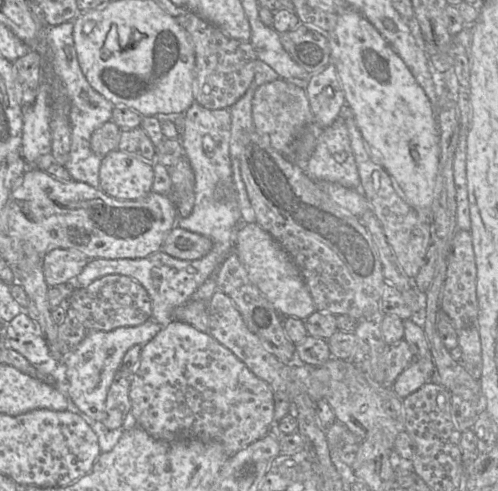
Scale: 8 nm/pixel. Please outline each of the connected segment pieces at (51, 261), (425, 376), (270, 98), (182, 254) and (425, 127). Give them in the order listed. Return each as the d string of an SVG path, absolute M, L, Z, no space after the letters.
M54 248L42 258L44 278L49 287L73 283L91 259L74 249Z
M414 359L414 361L397 377L392 389L401 398L418 390L432 380L434 364L431 359Z
M276 79L260 85L252 99L252 120L255 131L266 136L271 146L287 157L289 146L313 123L309 101L305 90L285 79Z
M174 227L164 239L161 251L181 260L194 260L209 254L212 247L209 238Z
M358 10L340 16L335 28L328 33L330 62L336 67L345 94L345 105L353 111L357 127L371 151L371 159L397 181L411 207L417 212L431 213L439 164L440 131L429 98L399 55Z

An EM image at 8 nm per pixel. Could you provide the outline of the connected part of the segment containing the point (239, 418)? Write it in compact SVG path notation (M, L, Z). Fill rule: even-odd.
M171 321L142 346L129 391L130 421L157 440L198 439L220 443L228 455L267 435L274 424L274 392L244 362L209 333L190 324Z

